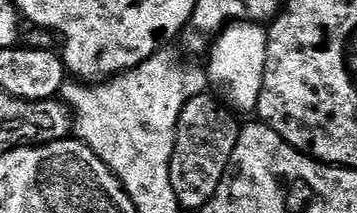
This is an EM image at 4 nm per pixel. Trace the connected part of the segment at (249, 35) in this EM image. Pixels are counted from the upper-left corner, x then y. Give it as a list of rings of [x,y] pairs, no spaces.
[[[236,22],[223,27],[218,38],[211,43],[209,57],[206,59],[208,62],[205,63],[210,89],[232,111],[254,111],[256,103],[259,102],[260,89],[263,87],[266,55],[267,30],[262,25],[253,22]]]

